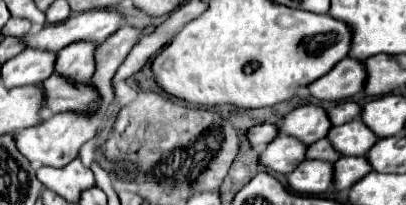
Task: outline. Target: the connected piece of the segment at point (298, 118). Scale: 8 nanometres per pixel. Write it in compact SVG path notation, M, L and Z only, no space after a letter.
M299 106L293 112L289 112L281 124L279 134L287 134L303 142L305 146L325 138L327 130L331 128L327 112L319 106Z

